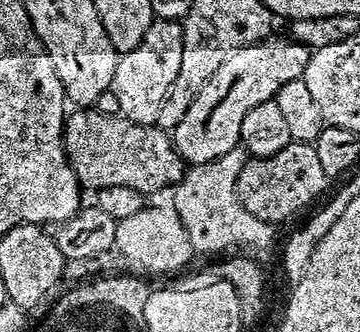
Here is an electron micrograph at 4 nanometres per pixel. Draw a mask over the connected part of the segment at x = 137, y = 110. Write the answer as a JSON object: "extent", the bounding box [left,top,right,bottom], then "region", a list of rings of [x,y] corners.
{"extent":[110,21,183,127],"region":[[[152,21],[141,45],[137,49],[124,52],[113,73],[110,94],[115,95],[119,106],[118,114],[138,127],[150,127],[158,124],[161,105],[171,92],[173,81],[181,69],[183,52],[183,29],[175,21]]]}

